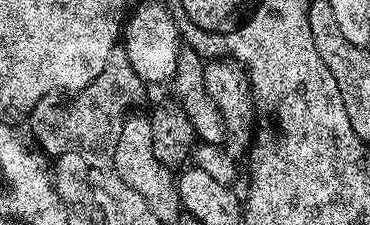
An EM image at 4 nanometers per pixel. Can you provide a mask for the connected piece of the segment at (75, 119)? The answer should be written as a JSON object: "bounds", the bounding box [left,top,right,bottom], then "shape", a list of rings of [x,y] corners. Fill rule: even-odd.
{"bounds":[29,48,148,171],"shape":[[[117,48],[109,56],[101,76],[93,80],[84,90],[78,91],[68,102],[55,102],[59,100],[44,100],[38,102],[33,107],[29,115],[30,133],[35,139],[36,146],[48,156],[58,156],[60,154],[79,154],[90,166],[98,170],[110,171],[115,164],[115,153],[117,152],[117,136],[121,136],[123,120],[128,114],[136,109],[135,106],[146,96],[148,87],[141,76],[133,72],[133,64],[129,64],[129,56]]]}

